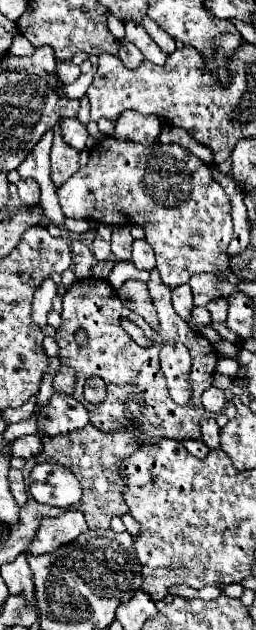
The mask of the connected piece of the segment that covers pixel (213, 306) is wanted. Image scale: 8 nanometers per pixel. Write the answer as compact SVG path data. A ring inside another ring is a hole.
M214 298L206 304L210 316L212 316L212 322L218 324L218 322L224 322L226 320L226 310L228 310L228 302L226 298Z

